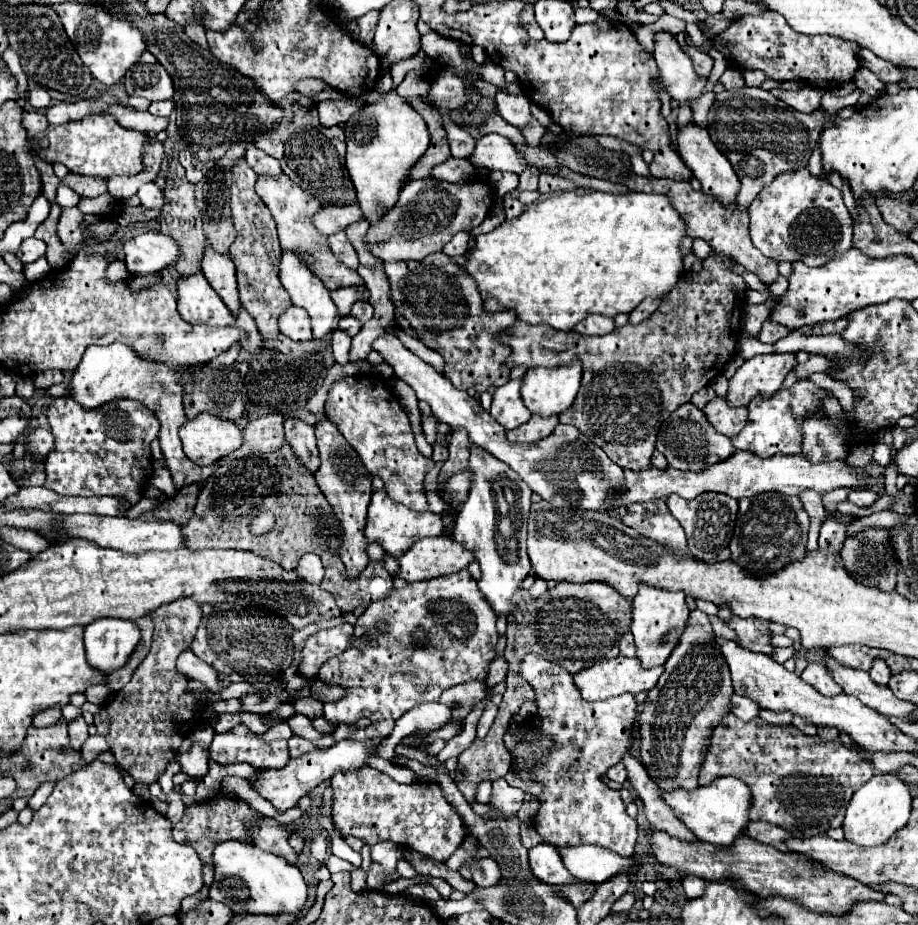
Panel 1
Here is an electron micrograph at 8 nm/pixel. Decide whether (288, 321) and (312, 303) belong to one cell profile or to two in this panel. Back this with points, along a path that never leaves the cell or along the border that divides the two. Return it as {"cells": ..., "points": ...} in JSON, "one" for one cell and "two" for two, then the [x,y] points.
{"cells":"two","points":[[293,305],[303,308],[309,314],[313,339]]}

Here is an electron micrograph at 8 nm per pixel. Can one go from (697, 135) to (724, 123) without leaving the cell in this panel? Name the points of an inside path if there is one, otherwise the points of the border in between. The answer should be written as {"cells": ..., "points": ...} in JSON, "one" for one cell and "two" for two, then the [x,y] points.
{"cells":"two","points":[[707,128],[712,142],[716,144],[718,150],[730,161],[736,176],[740,179],[741,186],[736,196],[736,204]]}

